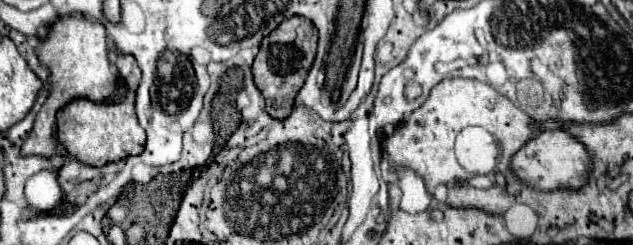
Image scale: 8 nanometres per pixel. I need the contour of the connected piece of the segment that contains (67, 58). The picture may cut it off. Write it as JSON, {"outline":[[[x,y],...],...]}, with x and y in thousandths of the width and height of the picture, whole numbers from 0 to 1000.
{"outline":[[[100,65],[81,114],[74,155],[62,180],[58,229],[68,269],[81,294],[81,384],[65,433],[52,531],[39,571],[33,620],[36,637],[71,637],[81,645],[90,620],[87,571],[87,465],[109,416],[122,400],[137,400],[144,416],[163,416],[182,367],[185,318],[175,302],[175,261],[169,261],[169,122],[156,90],[144,90],[134,65]]]}

